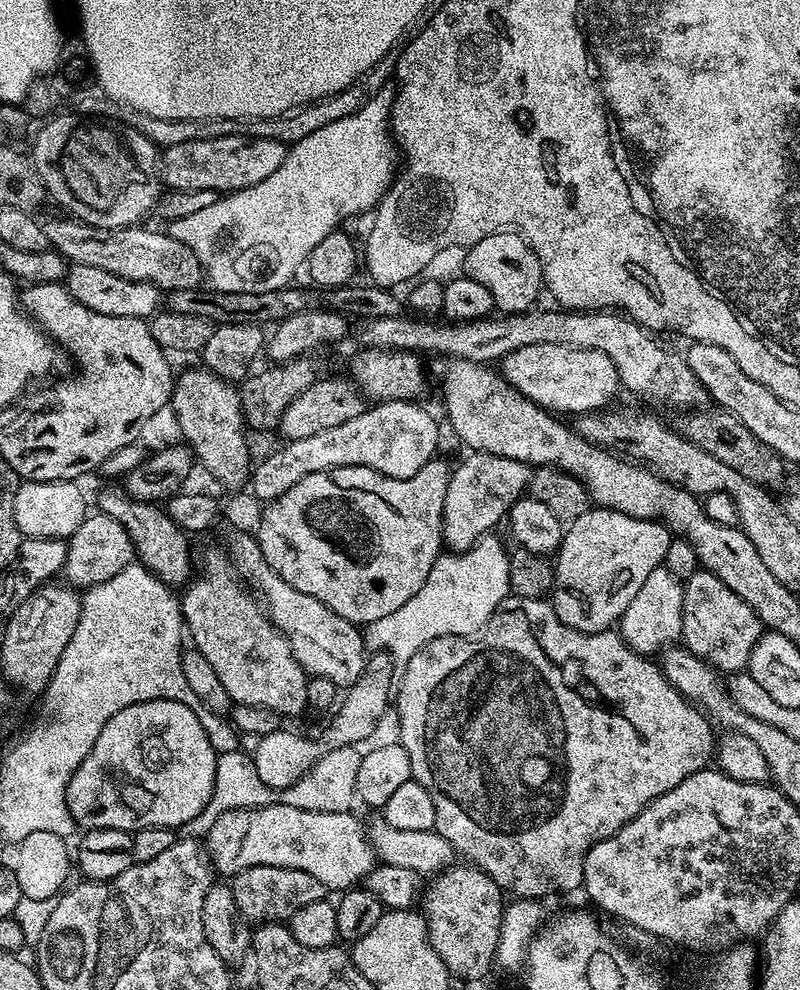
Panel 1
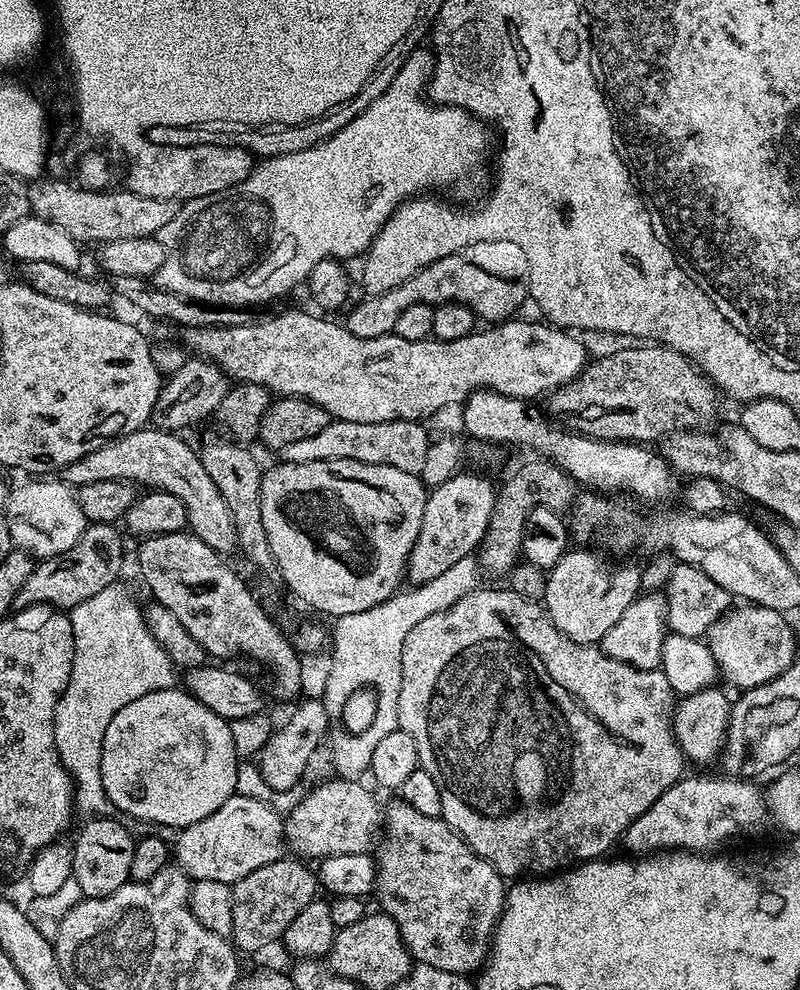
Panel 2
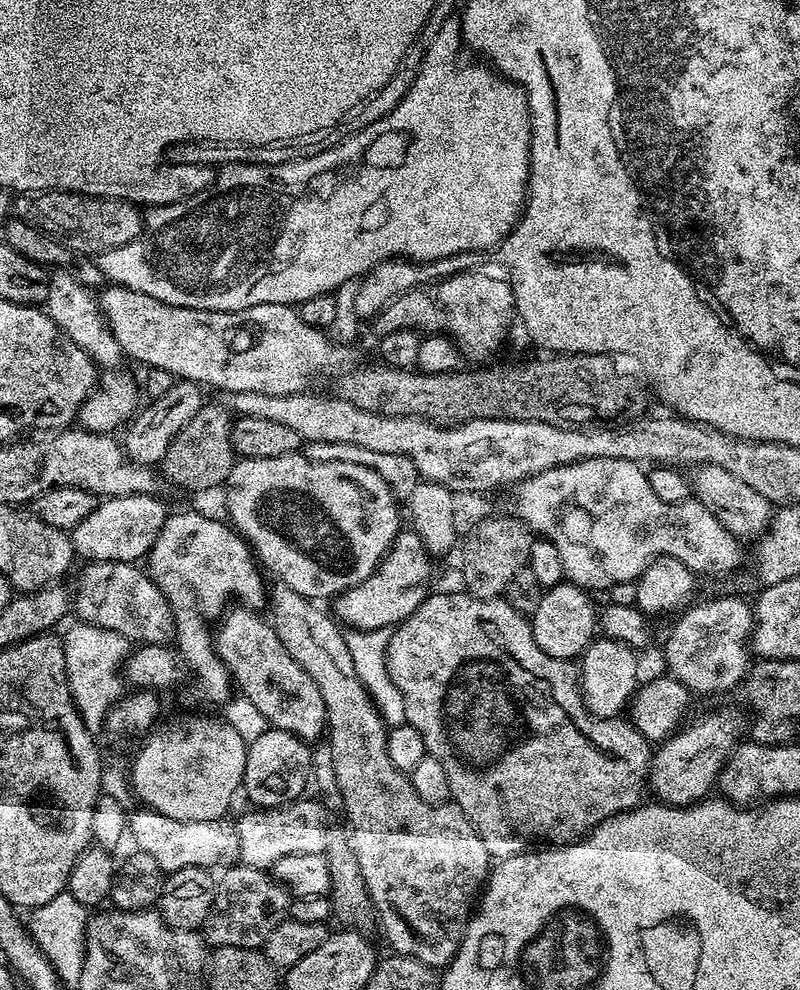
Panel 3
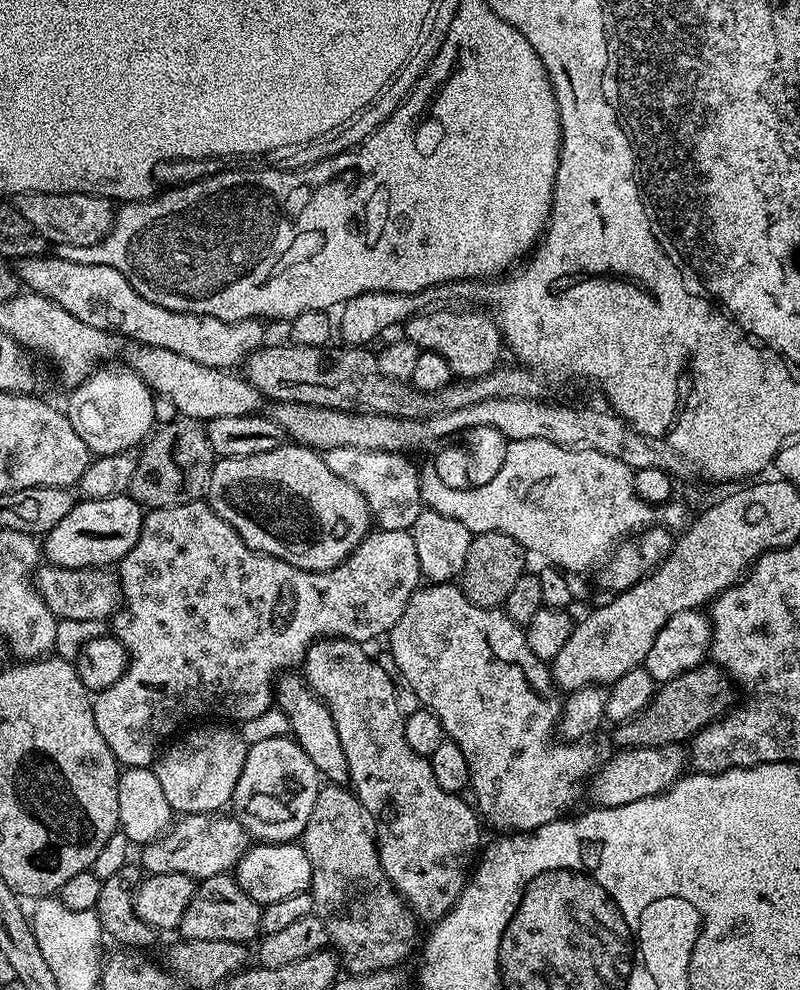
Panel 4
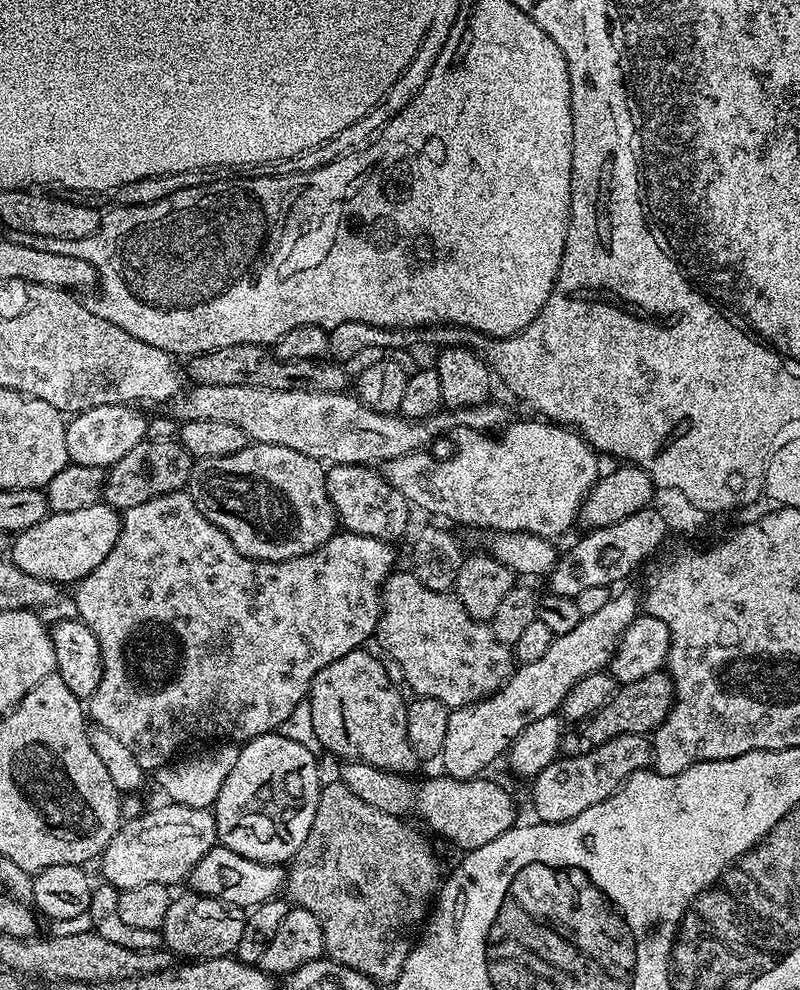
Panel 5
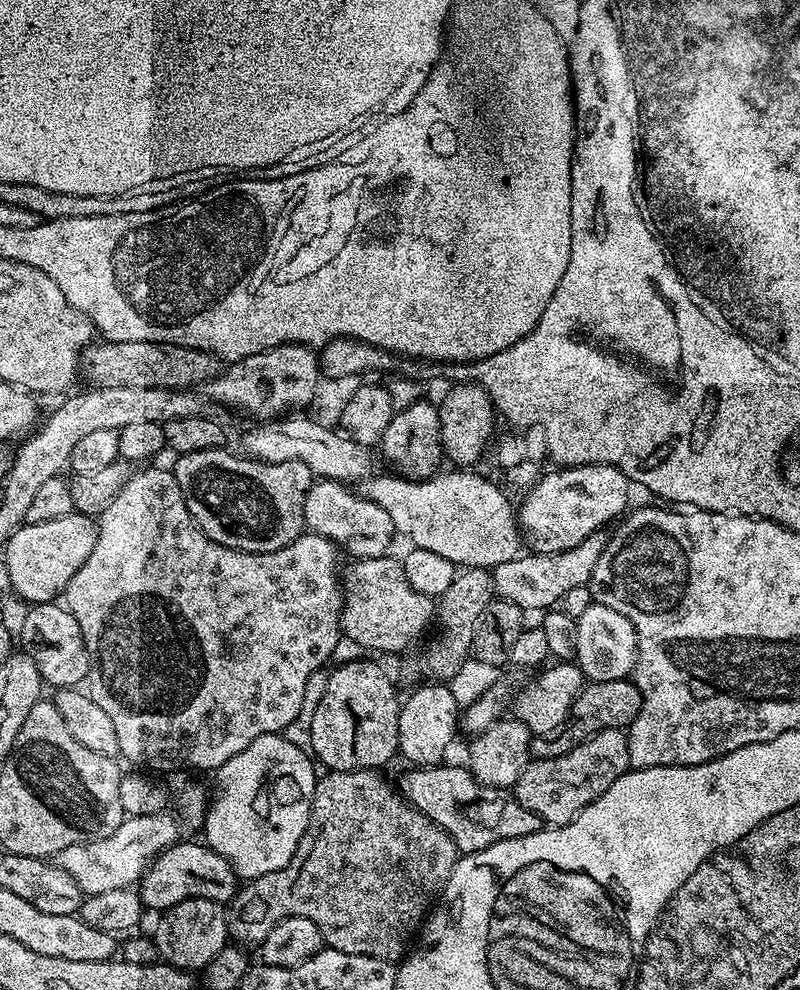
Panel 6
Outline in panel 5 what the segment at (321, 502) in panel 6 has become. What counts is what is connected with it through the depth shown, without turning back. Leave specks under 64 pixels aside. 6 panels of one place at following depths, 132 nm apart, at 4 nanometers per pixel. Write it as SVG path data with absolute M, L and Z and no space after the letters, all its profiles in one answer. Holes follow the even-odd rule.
M334 464L325 471L326 494L336 511L337 521L343 531L362 534L389 542L396 539L408 528L408 500L390 486L383 471L367 464Z

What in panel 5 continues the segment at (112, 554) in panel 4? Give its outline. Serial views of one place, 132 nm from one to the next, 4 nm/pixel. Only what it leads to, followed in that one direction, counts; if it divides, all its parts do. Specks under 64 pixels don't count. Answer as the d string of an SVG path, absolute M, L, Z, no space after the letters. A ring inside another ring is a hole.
M103 502L86 506L86 510L73 510L71 514L52 512L45 520L38 522L38 526L30 526L24 532L15 533L10 544L10 559L18 566L18 570L26 570L26 574L34 574L34 578L49 580L58 586L72 586L84 580L86 574L90 574L90 570L94 570L94 566L98 566L102 558L110 554L110 550L114 550L120 537L121 523L121 513Z

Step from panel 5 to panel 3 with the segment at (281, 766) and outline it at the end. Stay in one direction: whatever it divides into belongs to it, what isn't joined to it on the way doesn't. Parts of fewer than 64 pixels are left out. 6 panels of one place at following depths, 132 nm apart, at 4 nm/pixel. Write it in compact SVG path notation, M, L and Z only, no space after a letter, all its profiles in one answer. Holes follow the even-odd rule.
M269 727L261 737L255 738L247 745L245 754L245 772L242 792L248 795L249 805L261 808L278 808L281 804L290 804L293 800L301 799L305 795L304 787L310 784L310 769L312 767L313 753L308 752L309 745L294 734L286 730Z

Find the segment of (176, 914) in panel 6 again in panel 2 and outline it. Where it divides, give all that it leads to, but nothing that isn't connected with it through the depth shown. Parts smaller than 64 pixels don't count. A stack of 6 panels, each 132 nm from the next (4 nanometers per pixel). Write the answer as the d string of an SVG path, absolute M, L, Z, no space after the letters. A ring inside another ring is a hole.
M281 858L254 870L254 874L246 874L237 884L231 885L232 889L232 935L231 943L241 953L256 952L259 948L268 948L272 943L283 937L286 926L306 906L318 896L318 876L315 871L307 868L305 861L300 858Z

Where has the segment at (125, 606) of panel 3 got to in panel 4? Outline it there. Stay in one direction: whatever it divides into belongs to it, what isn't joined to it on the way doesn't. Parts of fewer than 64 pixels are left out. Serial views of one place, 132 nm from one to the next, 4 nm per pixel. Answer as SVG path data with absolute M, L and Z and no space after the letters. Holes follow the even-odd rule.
M41 563L34 573L36 589L57 620L103 620L116 615L122 604L120 581L115 571L103 568L59 568Z

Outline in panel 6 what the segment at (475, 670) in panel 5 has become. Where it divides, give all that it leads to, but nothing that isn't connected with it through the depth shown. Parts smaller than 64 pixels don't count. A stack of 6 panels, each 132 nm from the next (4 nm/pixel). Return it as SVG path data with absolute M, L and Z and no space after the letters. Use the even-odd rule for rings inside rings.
M389 554L386 556L379 556L378 558L370 558L369 560L356 560L353 563L353 568L343 573L342 576L342 591L344 594L344 609L340 611L340 631L345 641L353 640L360 648L369 648L372 652L404 652L428 627L433 627L436 609L438 607L437 601L431 596L422 594L418 590L414 590L414 586L410 586L410 582L404 573L404 565L399 559L395 560L395 555Z

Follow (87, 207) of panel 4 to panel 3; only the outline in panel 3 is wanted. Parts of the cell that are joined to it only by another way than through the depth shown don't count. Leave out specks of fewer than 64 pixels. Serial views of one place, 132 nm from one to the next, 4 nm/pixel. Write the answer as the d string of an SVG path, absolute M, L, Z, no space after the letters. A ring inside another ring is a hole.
M25 192L14 200L14 212L21 220L36 225L44 232L61 242L67 248L79 252L95 254L126 246L144 231L144 218L141 209L128 200L109 196L83 196L80 192Z

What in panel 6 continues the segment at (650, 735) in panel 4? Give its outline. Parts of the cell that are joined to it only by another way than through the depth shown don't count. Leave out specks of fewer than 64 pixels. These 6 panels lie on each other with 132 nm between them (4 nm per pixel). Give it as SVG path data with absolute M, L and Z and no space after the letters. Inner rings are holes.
M631 679L615 680L614 682L585 683L583 692L574 702L572 711L561 728L547 732L544 736L533 736L532 756L537 760L554 758L574 750L582 741L590 739L595 732L611 728L627 729L629 724L640 712L642 694Z

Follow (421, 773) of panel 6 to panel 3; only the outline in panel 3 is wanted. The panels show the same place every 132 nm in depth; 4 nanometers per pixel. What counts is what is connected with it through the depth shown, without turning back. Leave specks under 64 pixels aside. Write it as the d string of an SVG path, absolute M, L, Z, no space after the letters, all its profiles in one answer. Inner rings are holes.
M232 606L219 617L220 625L215 625L214 628L214 643L220 661L227 666L239 695L254 702L254 706L258 707L259 713L266 718L269 726L286 730L305 742L313 742L312 740L318 739L319 736L321 739L326 732L328 711L324 708L320 688L314 686L314 678L306 674L304 667L294 662L294 658L290 658L290 650L282 646L282 638L278 638L271 623L265 617L263 620L260 614L247 606Z

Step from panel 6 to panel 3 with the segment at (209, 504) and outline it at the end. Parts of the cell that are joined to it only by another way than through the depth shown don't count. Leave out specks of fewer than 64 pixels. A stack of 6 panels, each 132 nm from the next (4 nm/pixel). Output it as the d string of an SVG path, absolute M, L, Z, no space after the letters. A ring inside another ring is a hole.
M303 454L275 456L274 458L240 458L233 463L223 492L224 504L228 507L229 517L227 516L227 519L230 521L232 527L254 549L254 555L257 561L269 573L272 571L277 576L275 579L279 583L317 602L324 602L327 596L329 598L335 598L341 592L344 592L348 588L353 588L358 582L362 582L368 578L372 571L380 564L380 559L388 553L388 549L392 547L392 543L396 541L396 536L402 530L402 524L400 524L400 508L396 505L399 504L398 498L393 494L391 486L374 470L370 470L366 466L355 464L354 462L342 462L341 460L318 462L317 460L311 460L309 456Z

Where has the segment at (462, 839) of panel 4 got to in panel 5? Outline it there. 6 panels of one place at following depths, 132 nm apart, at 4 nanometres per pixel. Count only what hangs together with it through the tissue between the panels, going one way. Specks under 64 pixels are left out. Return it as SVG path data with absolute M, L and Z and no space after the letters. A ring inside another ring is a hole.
M357 650L338 658L338 662L330 662L312 680L312 689L308 691L308 702L313 719L316 744L336 756L344 756L345 761L361 760L364 764L372 764L390 772L412 774L418 765L418 757L410 746L410 738L406 734L406 718L408 704L404 696L392 685L388 672L371 656L368 650Z

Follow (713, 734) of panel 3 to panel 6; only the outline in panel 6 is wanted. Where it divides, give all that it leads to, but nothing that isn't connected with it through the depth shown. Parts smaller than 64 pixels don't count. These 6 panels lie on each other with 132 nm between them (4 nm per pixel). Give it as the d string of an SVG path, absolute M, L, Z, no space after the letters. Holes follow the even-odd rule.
M619 728L602 730L595 732L590 739L582 741L578 746L574 746L574 750L570 750L566 754L545 760L533 759L522 770L522 774L514 786L514 795L518 802L522 802L522 806L526 806L526 810L538 814L545 825L569 824L579 812L586 810L586 806L590 806L590 802L594 802L599 796L606 794L606 790L610 790L610 786L614 786L614 782L618 782L618 778L622 773L629 771L629 768L630 750L628 749L627 731Z

